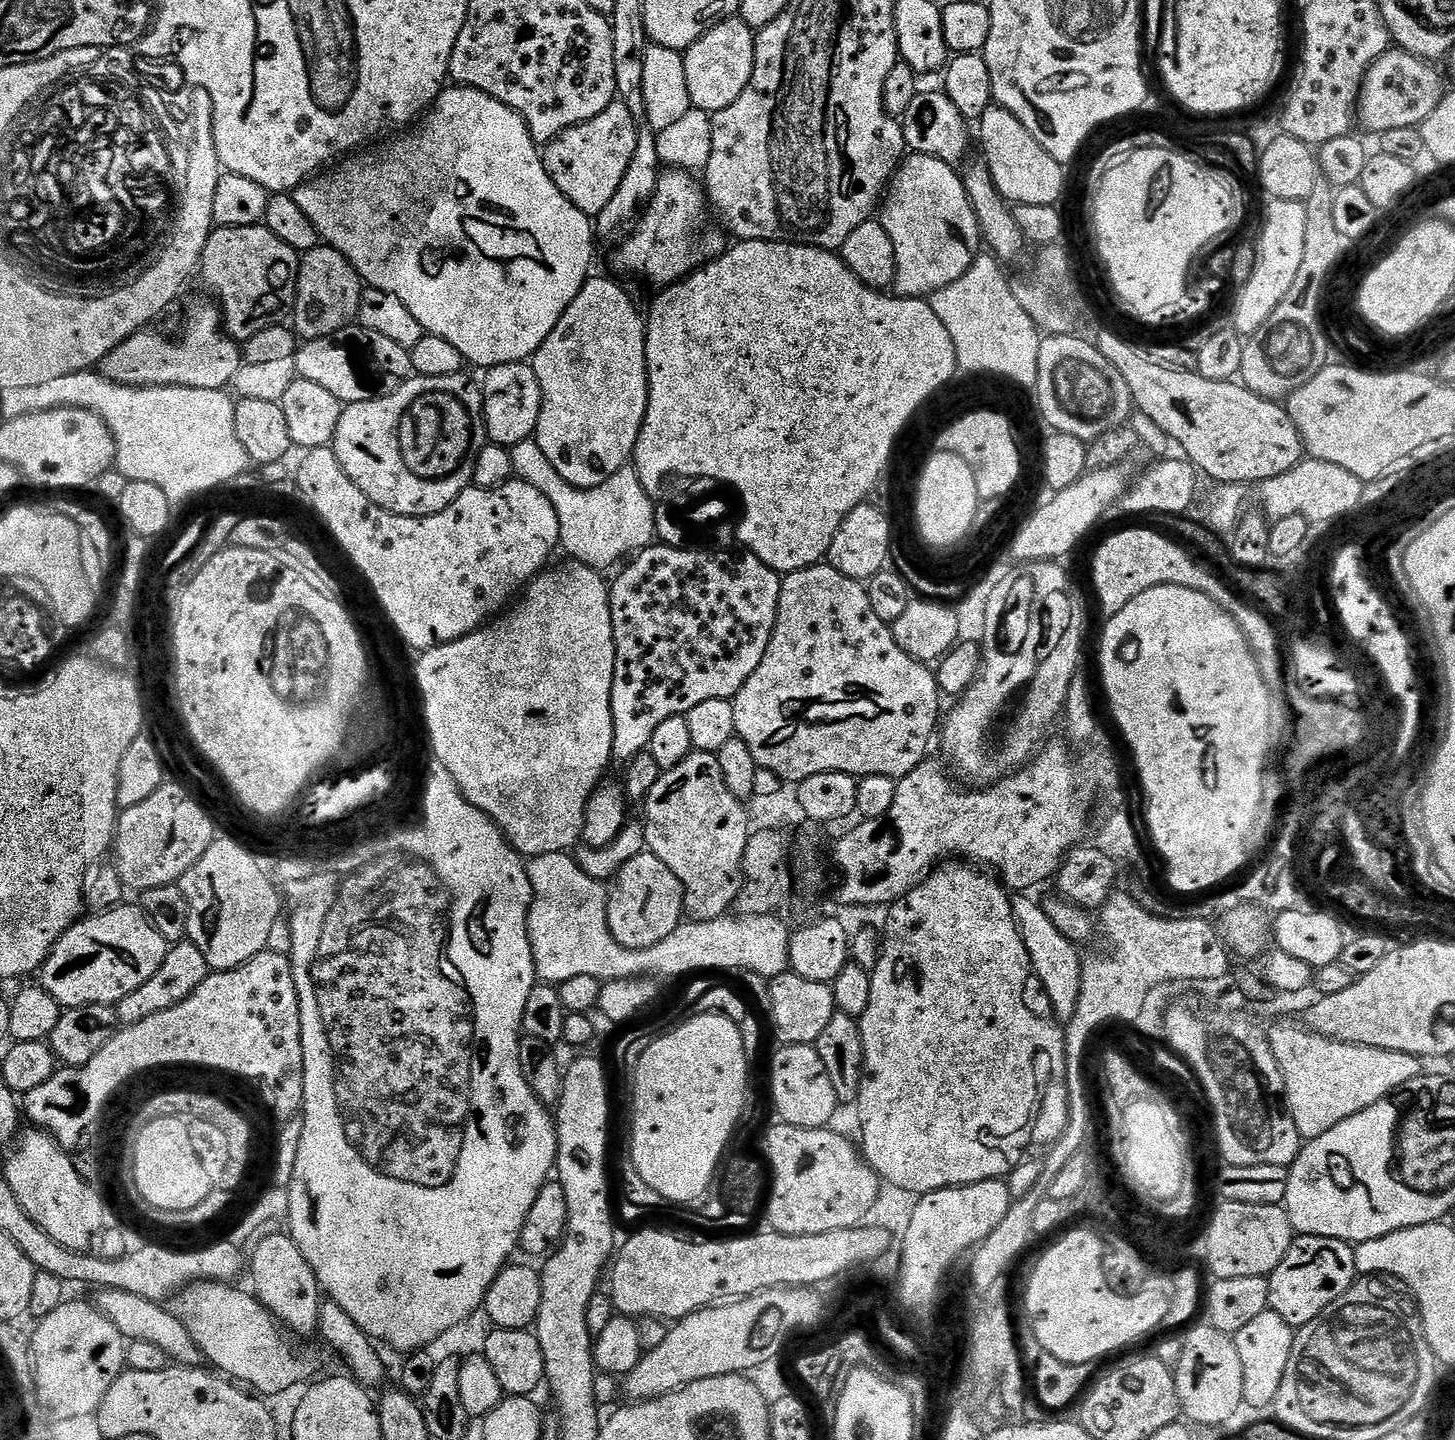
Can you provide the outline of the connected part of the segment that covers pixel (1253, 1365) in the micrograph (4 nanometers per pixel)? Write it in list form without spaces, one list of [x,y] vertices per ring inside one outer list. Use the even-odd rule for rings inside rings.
[[[1271,1310],[1263,1312],[1258,1318],[1254,1318],[1254,1322],[1250,1322],[1250,1326],[1244,1326],[1240,1332],[1235,1333],[1238,1358],[1242,1358],[1244,1403],[1249,1409],[1271,1409],[1275,1405],[1284,1375],[1294,1363],[1294,1349],[1297,1347],[1295,1335],[1297,1336],[1297,1333],[1292,1325]]]

